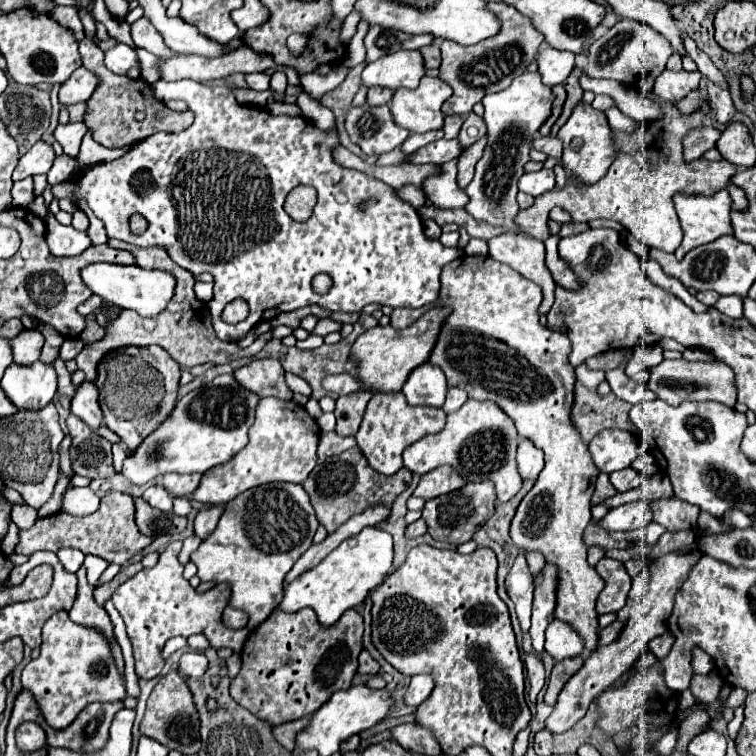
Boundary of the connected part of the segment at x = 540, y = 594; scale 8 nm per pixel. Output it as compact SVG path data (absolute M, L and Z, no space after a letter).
M554 563L544 565L544 573L534 577L534 605L532 605L532 647L542 653L544 651L544 631L554 619L556 607L556 589L558 589L558 567Z

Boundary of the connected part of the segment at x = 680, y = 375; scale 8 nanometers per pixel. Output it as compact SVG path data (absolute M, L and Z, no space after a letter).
M684 359L662 361L658 367L652 369L648 387L658 395L658 399L662 399L674 407L684 401L718 401L728 407L734 407L734 403L736 403L734 371L716 359L698 361L698 363L690 363Z

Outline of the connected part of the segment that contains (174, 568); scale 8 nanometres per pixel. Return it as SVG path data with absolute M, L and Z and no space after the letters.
M182 541L170 543L164 553L160 555L158 563L152 569L142 569L134 575L134 579L128 579L122 583L114 595L114 607L122 615L128 631L128 639L134 647L134 659L136 659L136 675L142 679L152 679L160 675L160 669L164 667L162 649L168 639L182 635L190 637L196 633L202 633L214 649L230 647L234 653L242 651L242 645L248 637L248 629L228 629L222 623L222 613L230 601L230 587L226 583L216 585L208 593L196 593L190 583L182 577L182 563L178 561Z

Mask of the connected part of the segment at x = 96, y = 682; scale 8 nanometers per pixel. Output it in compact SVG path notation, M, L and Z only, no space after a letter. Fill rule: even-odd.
M66 611L54 613L44 623L40 657L24 667L22 687L32 693L42 717L54 729L66 729L90 703L112 703L126 697L124 679L114 665L110 639L98 629L72 623Z

